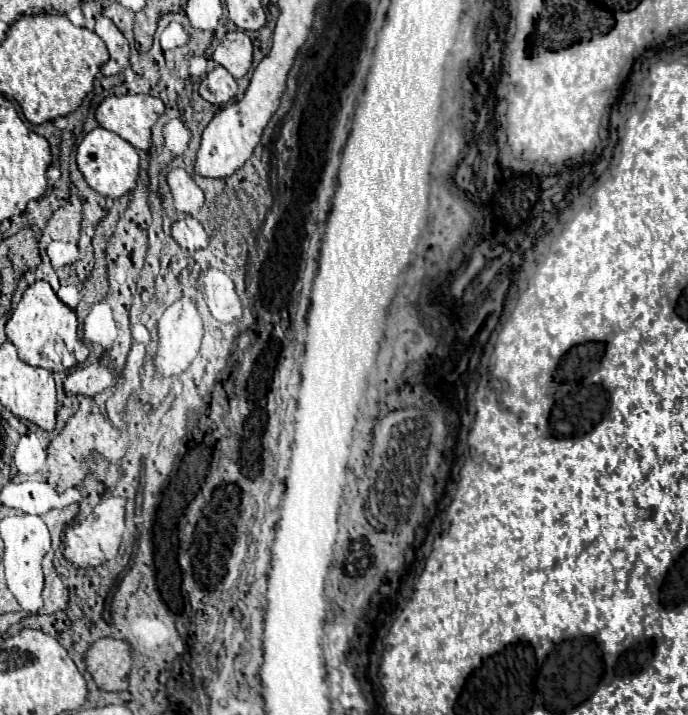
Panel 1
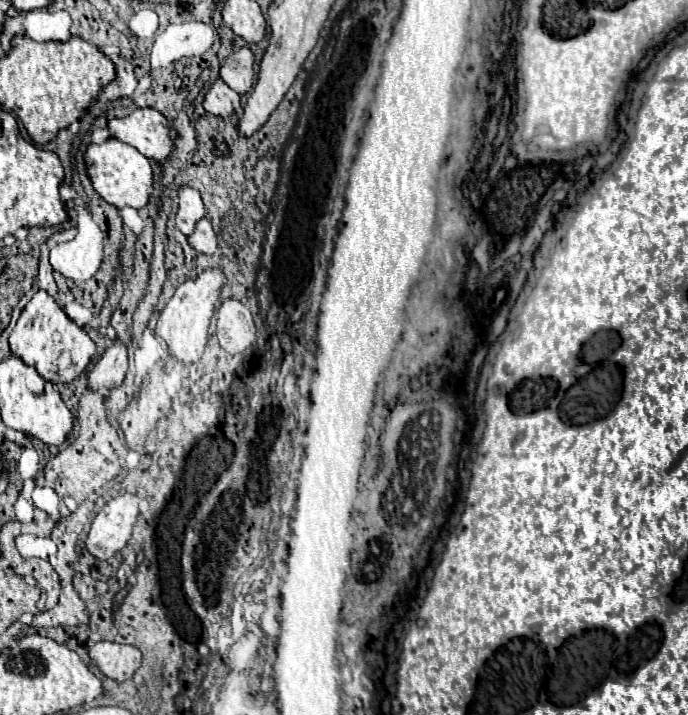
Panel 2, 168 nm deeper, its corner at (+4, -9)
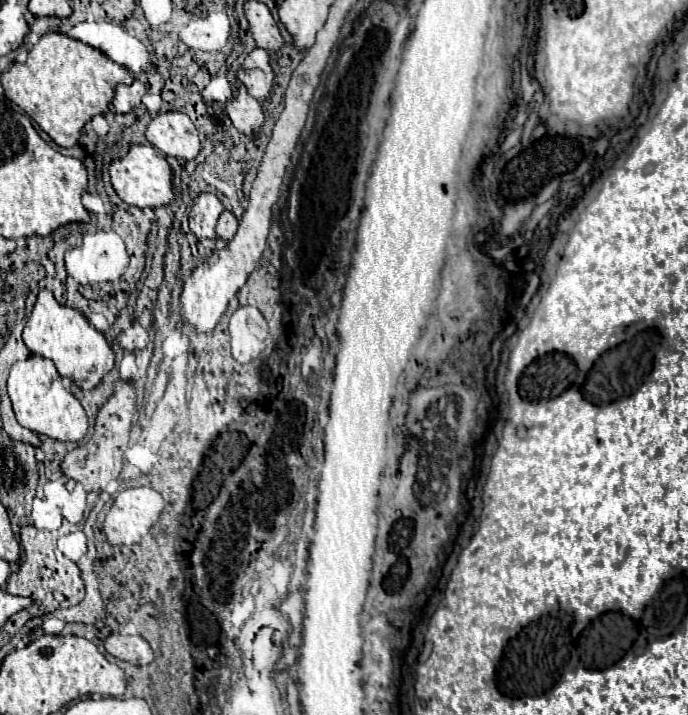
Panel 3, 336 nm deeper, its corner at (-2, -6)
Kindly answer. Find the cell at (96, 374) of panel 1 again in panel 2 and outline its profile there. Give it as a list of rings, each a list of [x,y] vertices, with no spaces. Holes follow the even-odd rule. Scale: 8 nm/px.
[[[118,340],[100,356],[94,368],[88,372],[88,390],[106,392],[122,384],[128,370],[128,352],[126,346]]]

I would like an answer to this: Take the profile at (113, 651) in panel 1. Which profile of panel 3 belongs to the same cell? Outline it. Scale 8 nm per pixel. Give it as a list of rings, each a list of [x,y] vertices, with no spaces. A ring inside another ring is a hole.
[[[112,633],[106,641],[106,651],[122,661],[128,661],[132,665],[148,665],[154,659],[154,653],[148,645],[148,641],[142,635],[120,635]]]

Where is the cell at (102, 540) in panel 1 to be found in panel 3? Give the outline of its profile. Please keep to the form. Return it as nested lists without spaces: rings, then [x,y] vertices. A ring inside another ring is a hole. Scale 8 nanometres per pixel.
[[[150,487],[124,489],[106,515],[104,533],[112,545],[134,545],[158,523],[162,511],[164,499],[158,491]]]

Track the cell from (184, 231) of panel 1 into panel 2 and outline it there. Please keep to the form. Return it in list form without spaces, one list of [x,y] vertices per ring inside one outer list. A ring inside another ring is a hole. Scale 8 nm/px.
[[[202,218],[196,224],[194,232],[188,236],[188,244],[200,254],[214,254],[216,252],[218,240],[216,240],[216,234],[214,234],[214,230],[206,218]]]

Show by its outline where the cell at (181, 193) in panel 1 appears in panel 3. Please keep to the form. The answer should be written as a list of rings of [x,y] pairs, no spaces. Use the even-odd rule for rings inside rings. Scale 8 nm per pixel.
[[[202,193],[190,211],[190,229],[196,237],[216,239],[216,221],[224,205],[212,193]]]

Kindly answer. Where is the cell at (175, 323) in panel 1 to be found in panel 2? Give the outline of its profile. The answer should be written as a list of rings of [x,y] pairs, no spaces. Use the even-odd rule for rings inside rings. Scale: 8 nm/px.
[[[204,270],[198,278],[180,284],[174,296],[170,298],[170,302],[166,304],[166,308],[162,310],[156,324],[156,336],[168,344],[168,350],[176,362],[194,364],[200,360],[208,338],[208,324],[214,314],[214,304],[222,284],[224,284],[224,274],[220,270]]]

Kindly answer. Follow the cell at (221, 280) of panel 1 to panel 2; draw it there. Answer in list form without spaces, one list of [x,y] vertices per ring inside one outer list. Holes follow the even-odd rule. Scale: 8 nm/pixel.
[[[224,300],[216,310],[216,338],[220,346],[232,354],[246,350],[256,340],[256,328],[250,310],[234,300]]]

